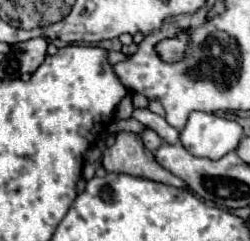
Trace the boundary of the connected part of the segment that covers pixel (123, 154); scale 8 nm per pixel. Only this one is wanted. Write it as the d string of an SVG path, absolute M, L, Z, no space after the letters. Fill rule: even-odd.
M119 132L115 142L103 152L103 168L107 172L127 172L133 176L143 176L153 182L163 182L177 188L187 188L187 184L161 168L155 156L143 146L141 136L133 132Z

